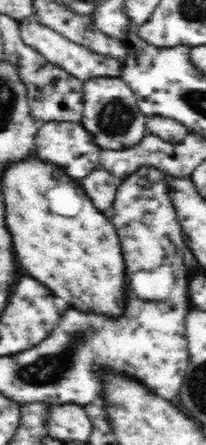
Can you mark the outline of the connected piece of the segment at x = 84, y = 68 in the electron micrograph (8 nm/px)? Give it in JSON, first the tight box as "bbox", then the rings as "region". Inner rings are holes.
{"bbox":[19,17,122,82],"region":[[[31,17],[21,20],[19,24],[21,39],[24,44],[35,49],[36,52],[39,52],[50,64],[54,64],[58,66],[58,68],[66,70],[68,74],[76,77],[78,80],[86,82],[96,77],[120,76],[122,64],[118,64],[118,62],[120,62],[119,59],[114,57],[102,58],[100,53],[86,50],[86,45],[76,44],[75,42],[72,44],[72,42],[68,42],[66,38],[62,38],[60,33],[52,31],[49,27],[40,26],[37,20],[32,20]]]}

